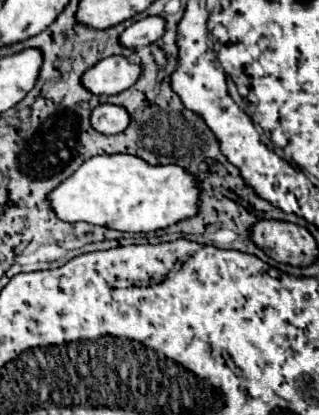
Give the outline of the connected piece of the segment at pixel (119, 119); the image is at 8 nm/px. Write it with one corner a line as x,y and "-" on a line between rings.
100,104
100,106
96,106
96,110
92,110
90,122
92,122
94,130
98,130
100,134
110,136
110,134
124,132
130,118
128,118
128,112
122,106

